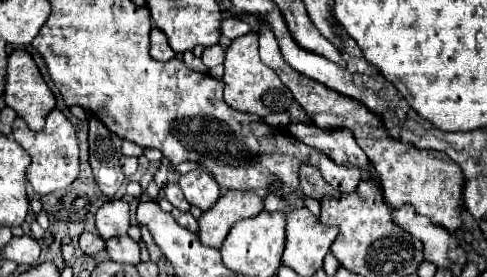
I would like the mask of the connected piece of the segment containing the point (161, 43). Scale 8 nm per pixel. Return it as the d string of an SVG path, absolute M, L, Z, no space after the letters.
M162 30L150 32L150 56L162 62L174 58L174 50L170 50L170 44L166 42L166 34L162 34Z

